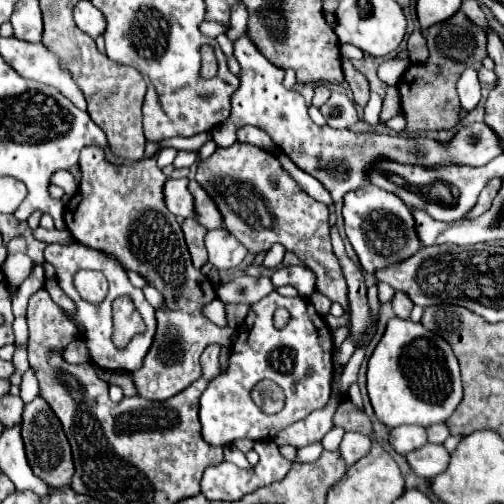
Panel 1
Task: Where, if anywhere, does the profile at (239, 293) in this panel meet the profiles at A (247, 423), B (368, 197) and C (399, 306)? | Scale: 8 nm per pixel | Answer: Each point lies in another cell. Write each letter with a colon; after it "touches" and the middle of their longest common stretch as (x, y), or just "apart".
A: touches (263, 297)
B: apart
C: apart

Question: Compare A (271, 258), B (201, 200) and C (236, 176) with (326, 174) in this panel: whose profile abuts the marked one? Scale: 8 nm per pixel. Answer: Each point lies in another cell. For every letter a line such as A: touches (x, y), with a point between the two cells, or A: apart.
A: apart
B: apart
C: touches (227, 146)

